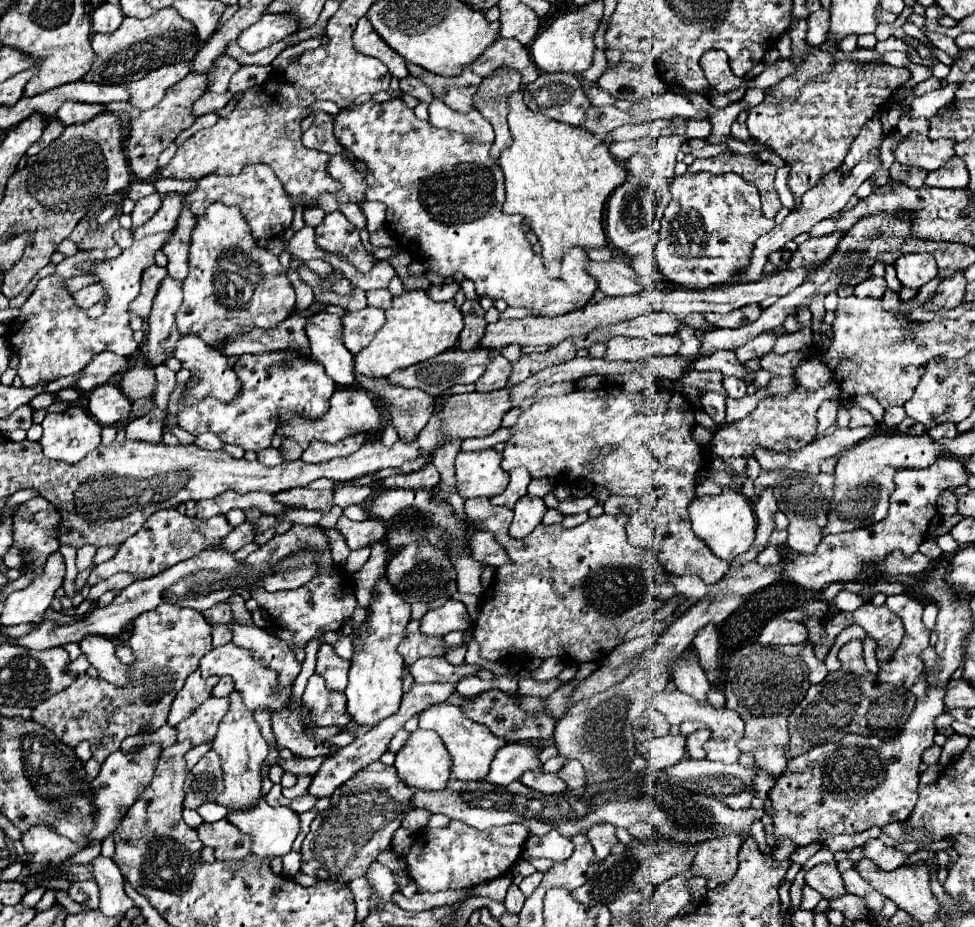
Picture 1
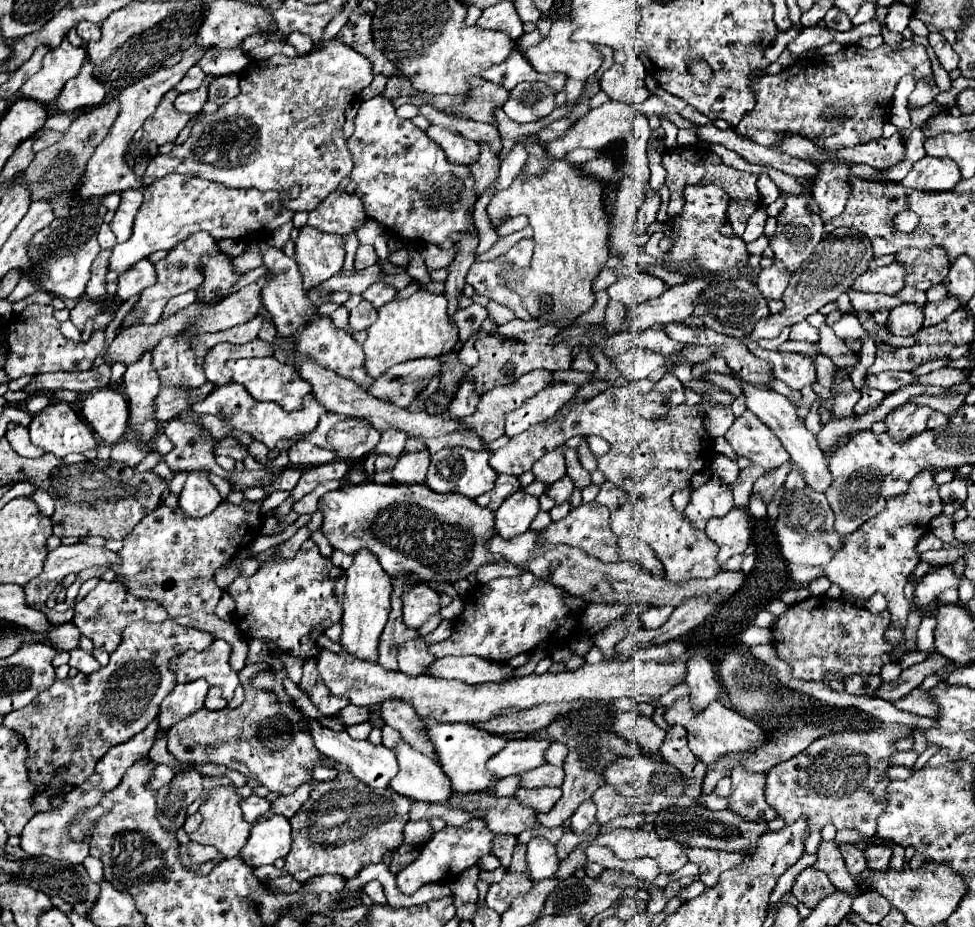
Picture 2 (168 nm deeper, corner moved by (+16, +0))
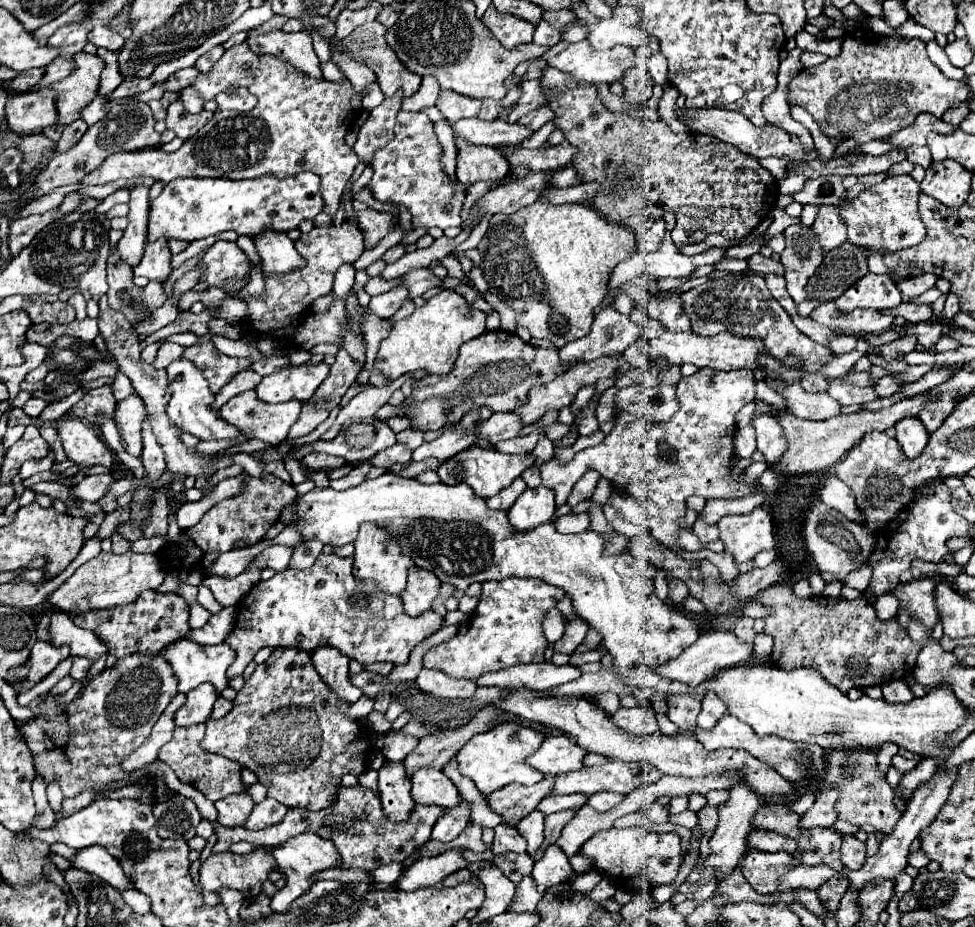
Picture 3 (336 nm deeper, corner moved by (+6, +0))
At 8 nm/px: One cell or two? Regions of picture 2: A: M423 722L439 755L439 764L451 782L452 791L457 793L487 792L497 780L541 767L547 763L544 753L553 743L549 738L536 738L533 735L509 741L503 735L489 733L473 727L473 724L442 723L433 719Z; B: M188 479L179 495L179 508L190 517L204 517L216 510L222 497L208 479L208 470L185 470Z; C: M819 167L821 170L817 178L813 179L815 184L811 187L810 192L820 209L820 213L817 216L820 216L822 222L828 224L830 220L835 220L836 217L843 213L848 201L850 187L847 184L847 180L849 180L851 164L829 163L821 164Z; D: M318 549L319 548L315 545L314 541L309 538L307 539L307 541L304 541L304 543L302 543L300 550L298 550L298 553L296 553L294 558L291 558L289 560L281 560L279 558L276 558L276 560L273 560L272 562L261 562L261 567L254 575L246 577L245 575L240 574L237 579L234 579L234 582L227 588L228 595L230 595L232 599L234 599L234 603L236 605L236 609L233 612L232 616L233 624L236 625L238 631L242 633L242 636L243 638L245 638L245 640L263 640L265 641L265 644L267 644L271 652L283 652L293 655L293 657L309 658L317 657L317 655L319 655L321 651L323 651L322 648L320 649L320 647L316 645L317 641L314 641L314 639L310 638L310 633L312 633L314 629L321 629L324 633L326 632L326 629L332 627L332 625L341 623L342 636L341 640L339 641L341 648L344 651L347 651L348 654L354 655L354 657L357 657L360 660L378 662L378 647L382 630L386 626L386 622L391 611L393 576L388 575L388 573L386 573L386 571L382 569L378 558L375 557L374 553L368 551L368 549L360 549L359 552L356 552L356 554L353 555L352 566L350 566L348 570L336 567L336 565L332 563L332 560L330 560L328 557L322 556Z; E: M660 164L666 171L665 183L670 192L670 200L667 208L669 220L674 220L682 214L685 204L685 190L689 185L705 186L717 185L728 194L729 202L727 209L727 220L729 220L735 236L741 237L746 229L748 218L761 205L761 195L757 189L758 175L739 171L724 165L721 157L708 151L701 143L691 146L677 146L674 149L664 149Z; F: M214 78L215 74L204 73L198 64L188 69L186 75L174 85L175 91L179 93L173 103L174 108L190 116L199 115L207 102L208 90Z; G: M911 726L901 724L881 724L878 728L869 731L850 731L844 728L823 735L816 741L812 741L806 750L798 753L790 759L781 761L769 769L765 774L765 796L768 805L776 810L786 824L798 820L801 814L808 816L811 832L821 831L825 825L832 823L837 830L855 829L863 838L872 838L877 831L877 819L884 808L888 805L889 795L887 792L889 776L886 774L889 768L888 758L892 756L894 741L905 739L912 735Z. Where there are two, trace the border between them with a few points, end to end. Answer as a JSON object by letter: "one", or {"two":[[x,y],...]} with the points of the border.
{"A":{"two":[[509,741],[486,763],[486,767],[497,779]]},"B":"one","C":"one","D":{"two":[[346,570],[343,594],[338,600],[342,613],[341,622]]},"E":"one","F":{"two":[[207,74],[197,88],[182,91],[179,94]]},"G":"one"}

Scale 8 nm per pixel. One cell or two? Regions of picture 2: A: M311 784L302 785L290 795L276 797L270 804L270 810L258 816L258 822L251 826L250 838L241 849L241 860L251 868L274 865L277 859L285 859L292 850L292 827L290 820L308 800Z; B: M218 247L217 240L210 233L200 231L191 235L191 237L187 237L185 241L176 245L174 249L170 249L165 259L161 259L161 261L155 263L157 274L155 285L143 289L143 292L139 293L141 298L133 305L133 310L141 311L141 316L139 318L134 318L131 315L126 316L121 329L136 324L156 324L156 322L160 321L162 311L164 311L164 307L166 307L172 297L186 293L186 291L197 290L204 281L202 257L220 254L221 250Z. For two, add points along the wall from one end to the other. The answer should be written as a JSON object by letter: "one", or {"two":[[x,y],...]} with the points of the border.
{"A":{"two":[[288,820],[282,815],[274,815],[258,821]]},"B":"one"}

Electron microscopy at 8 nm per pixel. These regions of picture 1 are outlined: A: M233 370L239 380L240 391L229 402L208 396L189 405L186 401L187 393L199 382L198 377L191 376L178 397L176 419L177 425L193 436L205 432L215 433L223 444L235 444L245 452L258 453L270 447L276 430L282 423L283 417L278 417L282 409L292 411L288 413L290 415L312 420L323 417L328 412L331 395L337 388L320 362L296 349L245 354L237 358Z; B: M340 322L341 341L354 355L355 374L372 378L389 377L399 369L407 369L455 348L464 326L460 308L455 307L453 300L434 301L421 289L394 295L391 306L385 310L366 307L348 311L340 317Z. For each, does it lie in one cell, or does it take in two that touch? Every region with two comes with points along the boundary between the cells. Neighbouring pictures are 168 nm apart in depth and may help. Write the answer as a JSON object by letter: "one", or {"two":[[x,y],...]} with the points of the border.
{"A":"one","B":{"two":[[385,310],[383,323],[375,331],[368,343],[353,354]]}}

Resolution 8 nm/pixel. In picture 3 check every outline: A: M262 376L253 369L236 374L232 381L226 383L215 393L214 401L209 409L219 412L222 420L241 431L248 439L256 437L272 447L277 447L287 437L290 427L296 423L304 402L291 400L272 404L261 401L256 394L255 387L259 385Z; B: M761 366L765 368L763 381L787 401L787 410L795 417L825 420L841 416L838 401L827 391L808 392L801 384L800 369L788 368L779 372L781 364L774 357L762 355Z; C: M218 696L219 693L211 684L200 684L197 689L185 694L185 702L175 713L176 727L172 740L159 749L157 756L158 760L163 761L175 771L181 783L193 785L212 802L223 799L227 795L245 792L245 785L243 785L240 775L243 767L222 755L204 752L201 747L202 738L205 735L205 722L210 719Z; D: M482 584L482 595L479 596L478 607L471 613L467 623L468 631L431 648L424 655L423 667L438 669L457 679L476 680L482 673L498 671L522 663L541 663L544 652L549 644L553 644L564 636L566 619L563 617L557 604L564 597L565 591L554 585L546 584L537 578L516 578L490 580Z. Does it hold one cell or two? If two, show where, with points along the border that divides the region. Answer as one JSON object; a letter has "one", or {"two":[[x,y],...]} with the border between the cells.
{"A":{"two":[[254,390],[243,390],[232,396],[219,408],[219,411]]},"B":"one","C":{"two":[[204,724],[195,723],[187,726],[176,726]]},"D":{"two":[[555,607],[541,621],[543,635],[549,643]]}}

